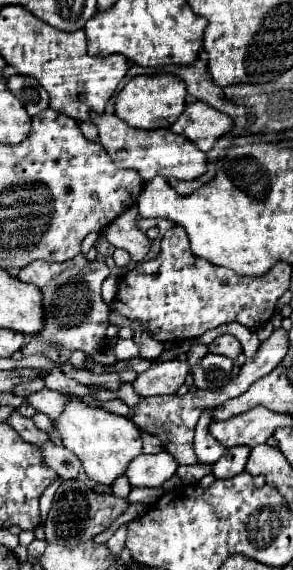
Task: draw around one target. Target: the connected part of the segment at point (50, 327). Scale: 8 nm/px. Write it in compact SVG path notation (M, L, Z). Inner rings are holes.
M84 253L64 263L36 261L20 269L18 279L24 283L36 283L36 287L42 291L44 325L36 333L36 337L40 337L44 343L56 343L56 347L64 351L80 349L86 355L92 355L96 351L106 351L108 347L106 327L108 327L110 307L102 299L100 289L108 275L110 269L106 263L102 261L90 263Z

